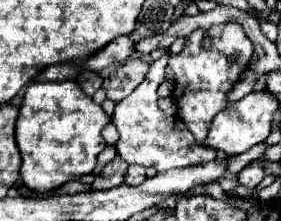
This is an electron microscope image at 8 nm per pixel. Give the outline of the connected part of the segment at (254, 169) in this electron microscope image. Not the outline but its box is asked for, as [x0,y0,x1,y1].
[238,163,264,187]

